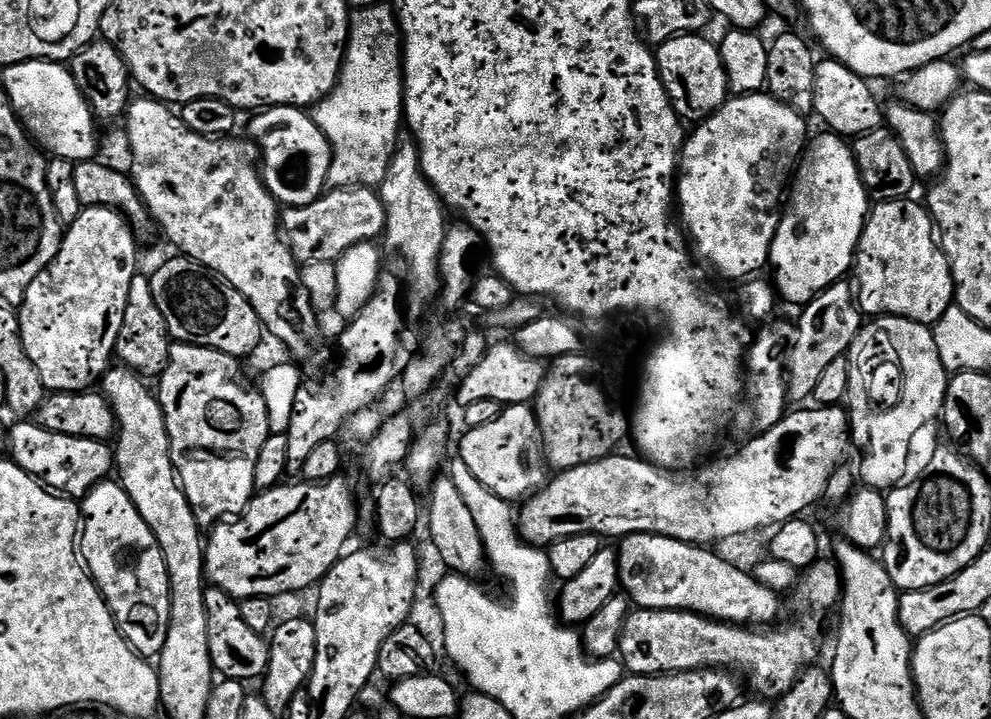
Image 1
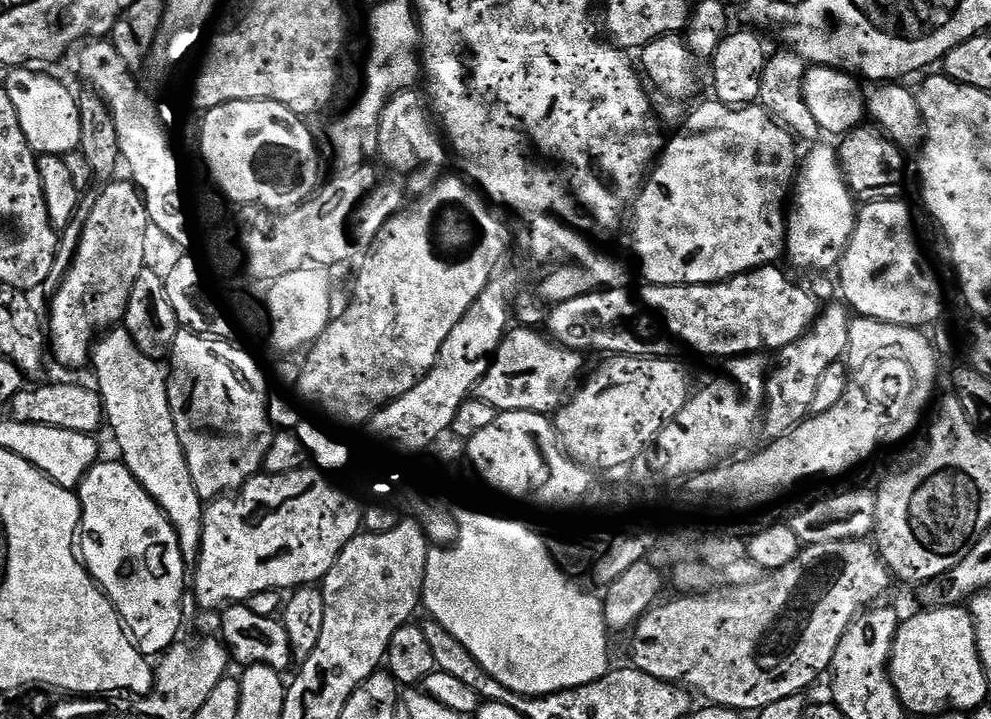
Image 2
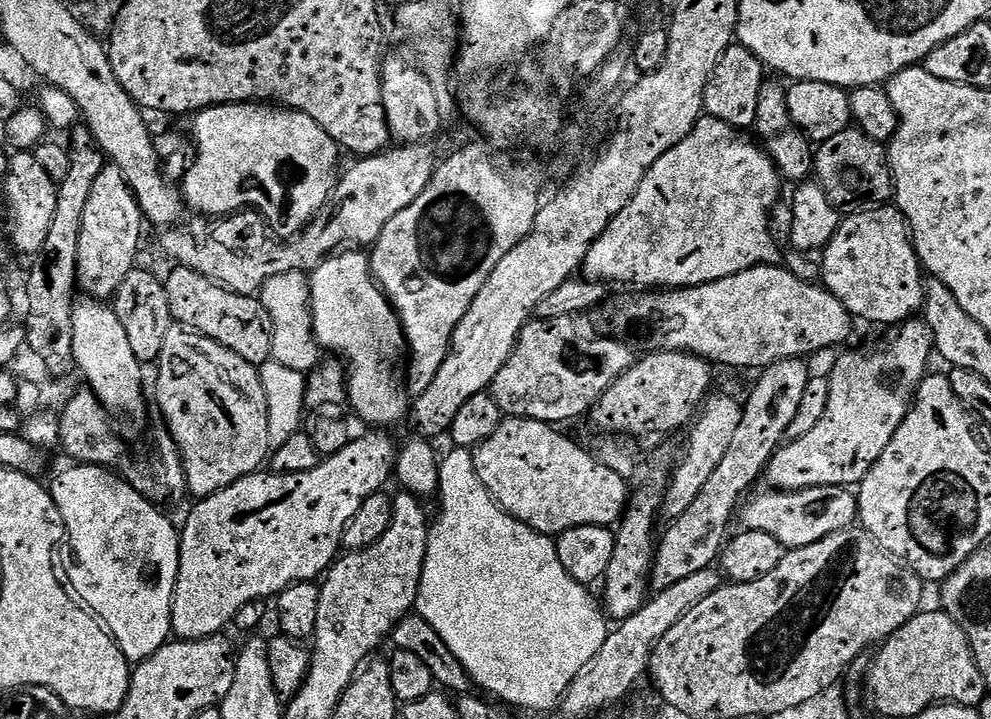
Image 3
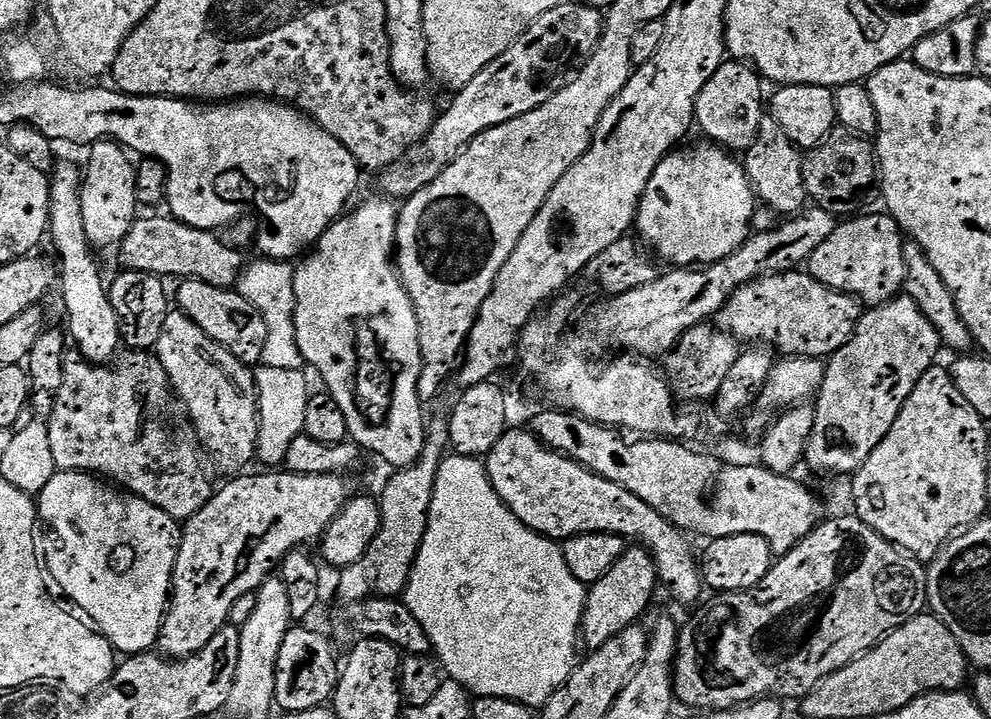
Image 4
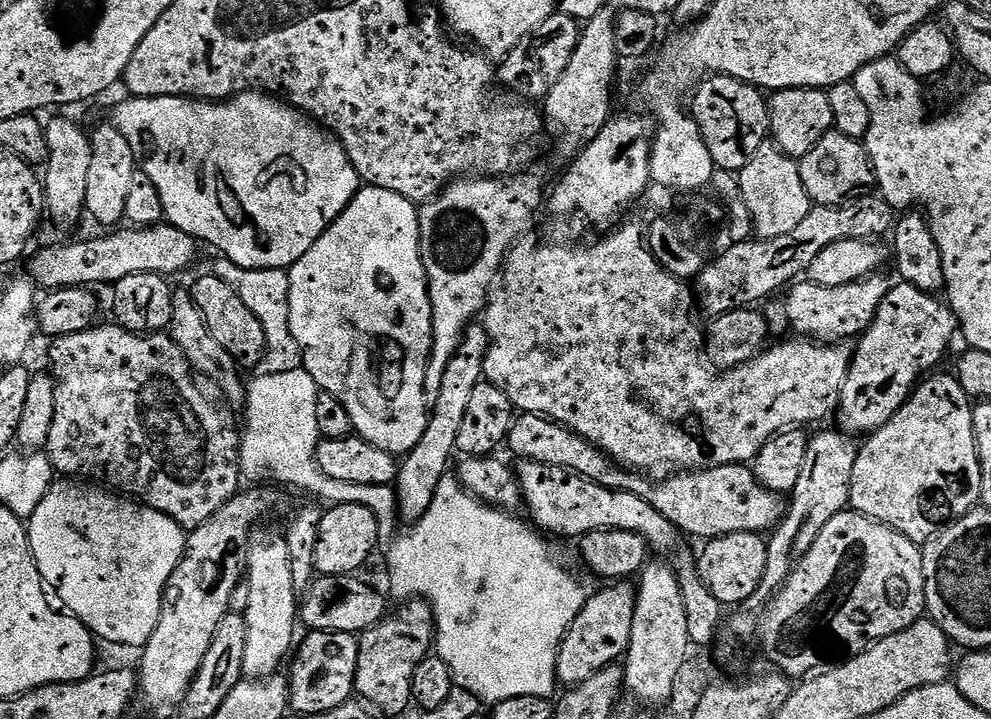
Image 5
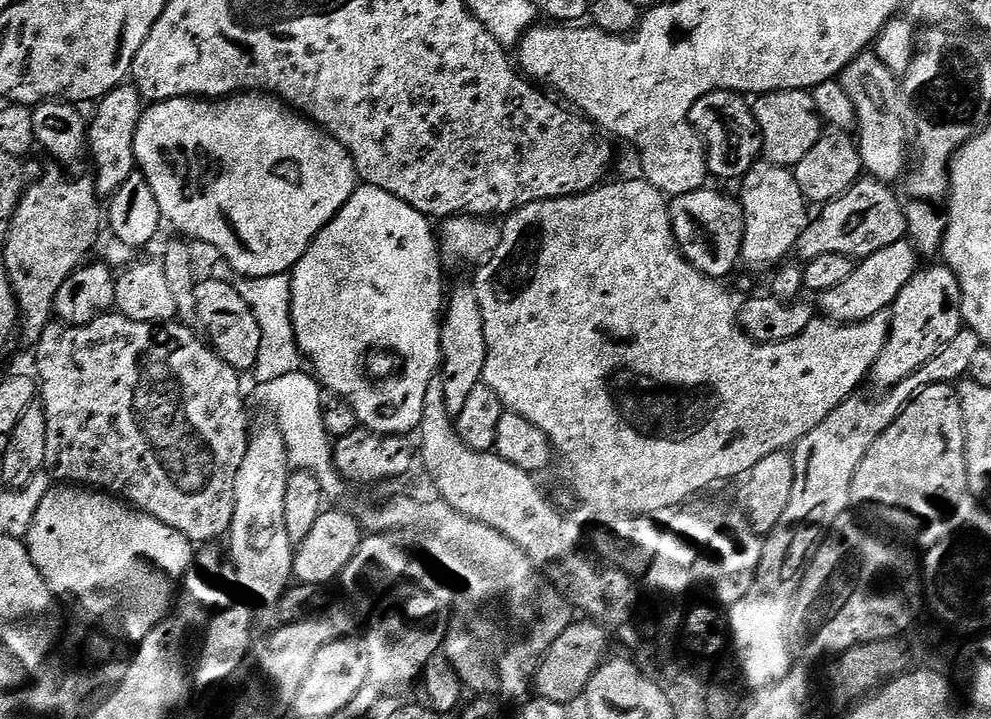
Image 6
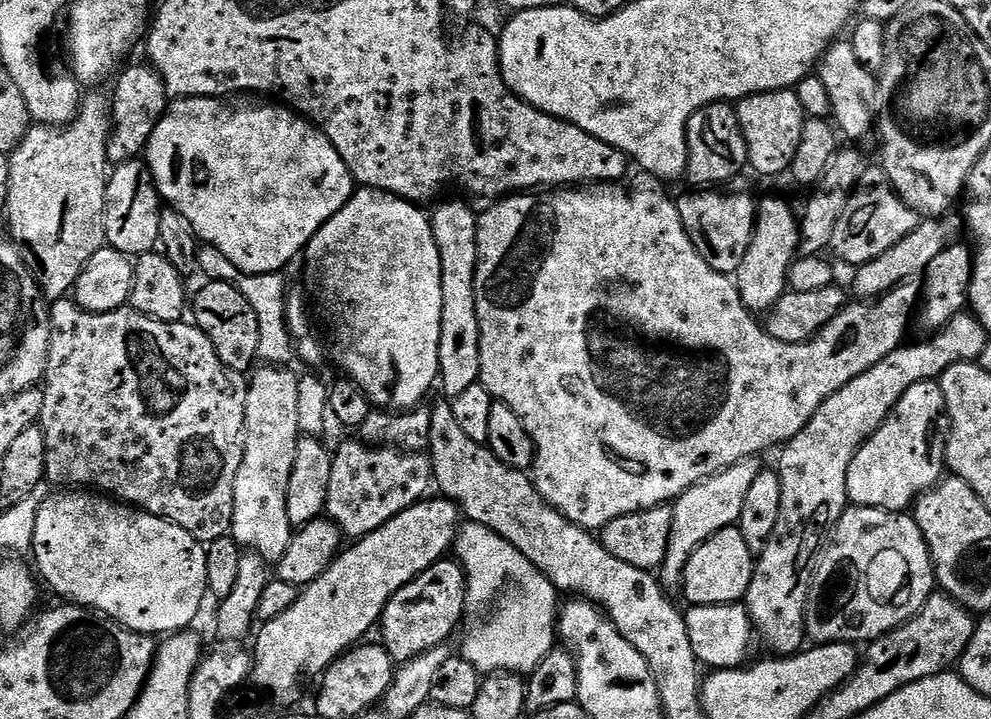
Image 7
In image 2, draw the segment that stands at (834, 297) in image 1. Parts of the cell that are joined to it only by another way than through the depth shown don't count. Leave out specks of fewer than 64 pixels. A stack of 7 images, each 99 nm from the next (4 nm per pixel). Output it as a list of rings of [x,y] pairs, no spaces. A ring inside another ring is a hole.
[[[843,303],[828,304],[819,309],[812,328],[798,342],[790,342],[790,346],[779,349],[775,353],[776,361],[771,361],[768,370],[768,381],[764,391],[762,428],[769,441],[786,435],[807,420],[810,413],[810,402],[826,366],[837,363],[847,350],[848,325],[850,312]]]

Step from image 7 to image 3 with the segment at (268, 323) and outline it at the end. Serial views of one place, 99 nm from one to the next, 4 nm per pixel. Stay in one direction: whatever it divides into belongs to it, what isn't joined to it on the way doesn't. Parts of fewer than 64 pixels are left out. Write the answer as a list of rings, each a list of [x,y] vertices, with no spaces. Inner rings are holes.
[[[287,272],[274,274],[262,286],[258,293],[262,306],[270,314],[270,322],[274,322],[274,346],[272,360],[305,374],[312,371],[322,360],[322,349],[316,342],[312,329],[312,286],[309,277],[303,272]]]

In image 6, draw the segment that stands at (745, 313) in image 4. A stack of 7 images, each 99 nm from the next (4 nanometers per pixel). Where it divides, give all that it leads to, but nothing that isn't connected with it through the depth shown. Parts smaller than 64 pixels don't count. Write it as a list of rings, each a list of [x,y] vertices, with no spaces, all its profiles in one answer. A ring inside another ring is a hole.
[[[905,238],[894,242],[894,246],[886,246],[886,250],[878,250],[863,257],[853,267],[846,282],[838,282],[838,286],[819,293],[820,308],[824,311],[821,313],[829,320],[853,324],[856,320],[874,318],[874,314],[879,312],[888,312],[898,294],[902,294],[902,286],[910,282],[910,278],[917,270],[918,257],[916,249],[912,247],[912,241]]]

